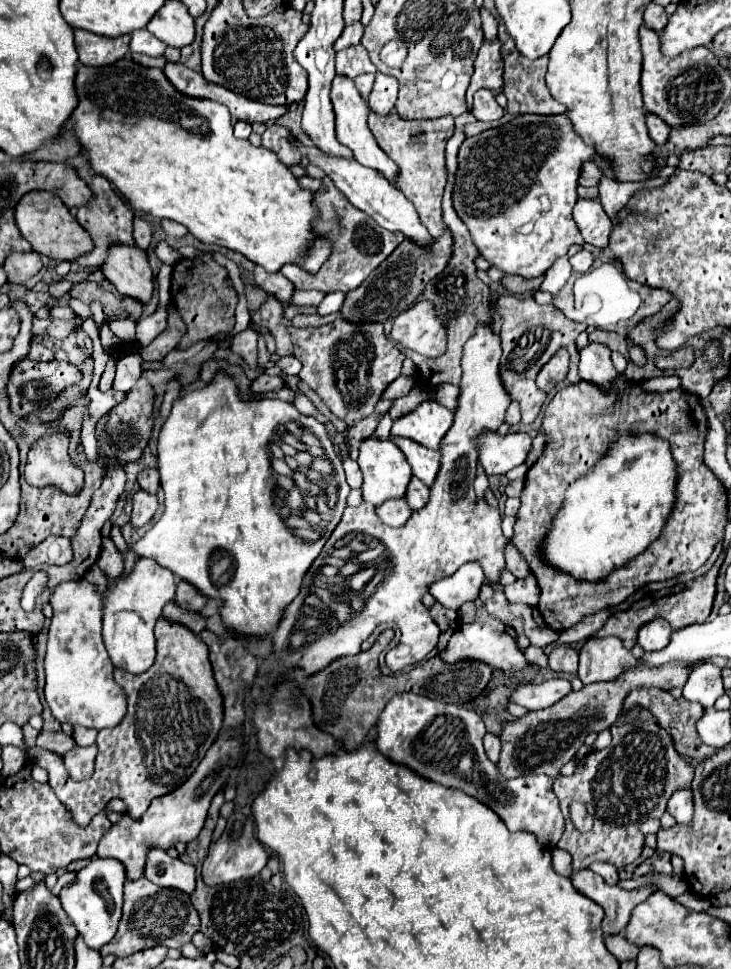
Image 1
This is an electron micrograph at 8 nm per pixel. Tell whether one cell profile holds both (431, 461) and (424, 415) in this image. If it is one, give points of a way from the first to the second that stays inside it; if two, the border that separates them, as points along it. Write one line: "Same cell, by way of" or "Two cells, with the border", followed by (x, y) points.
Two cells, with the border (391, 435), (393, 435), (394, 437), (408, 438), (410, 441), (417, 442), (418, 445), (425, 446), (426, 449), (440, 451)

